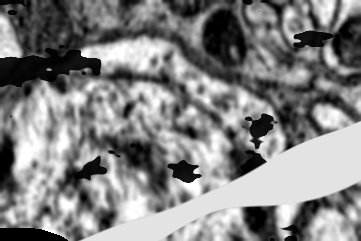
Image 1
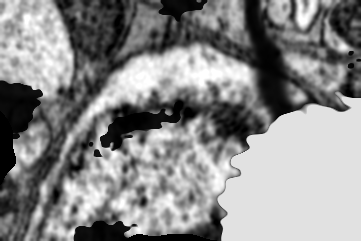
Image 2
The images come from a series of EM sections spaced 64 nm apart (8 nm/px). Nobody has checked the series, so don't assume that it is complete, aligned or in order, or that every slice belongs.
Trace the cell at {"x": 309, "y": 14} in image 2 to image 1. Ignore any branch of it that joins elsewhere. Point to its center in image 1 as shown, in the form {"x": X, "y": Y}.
{"x": 297, "y": 28}

